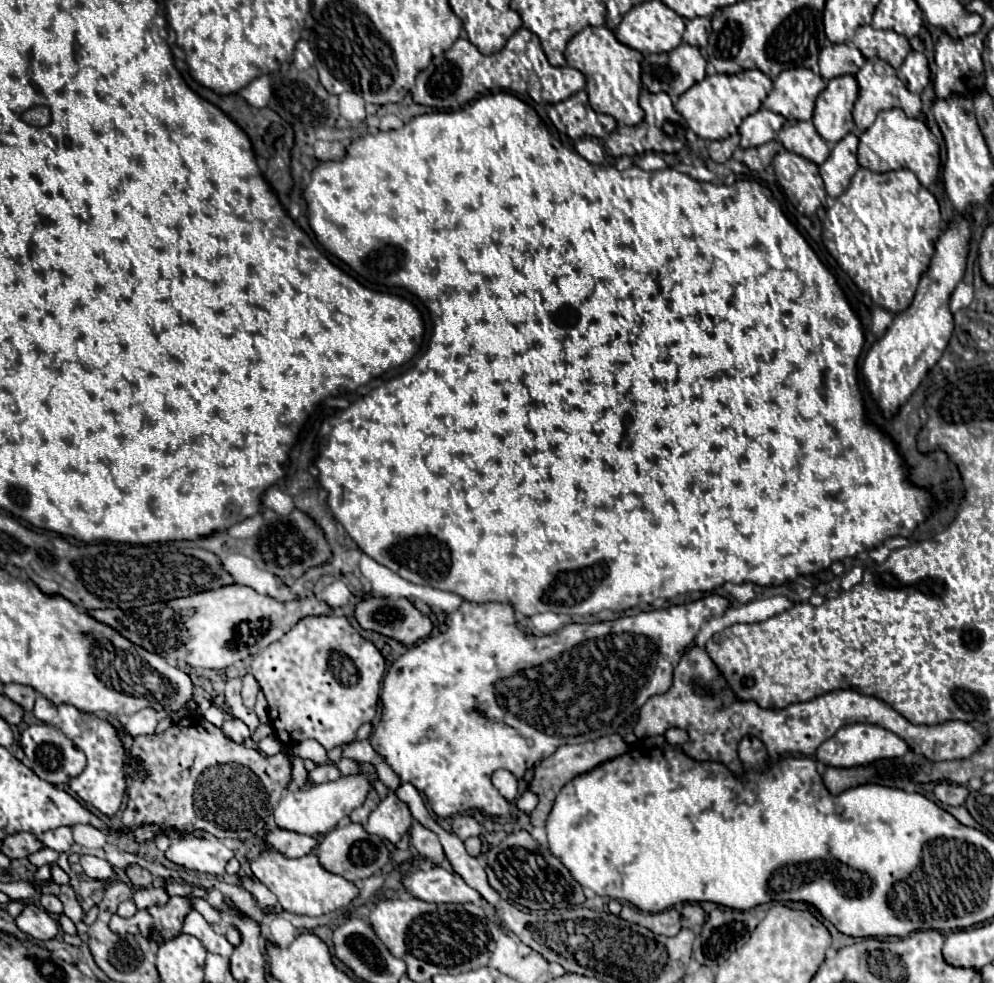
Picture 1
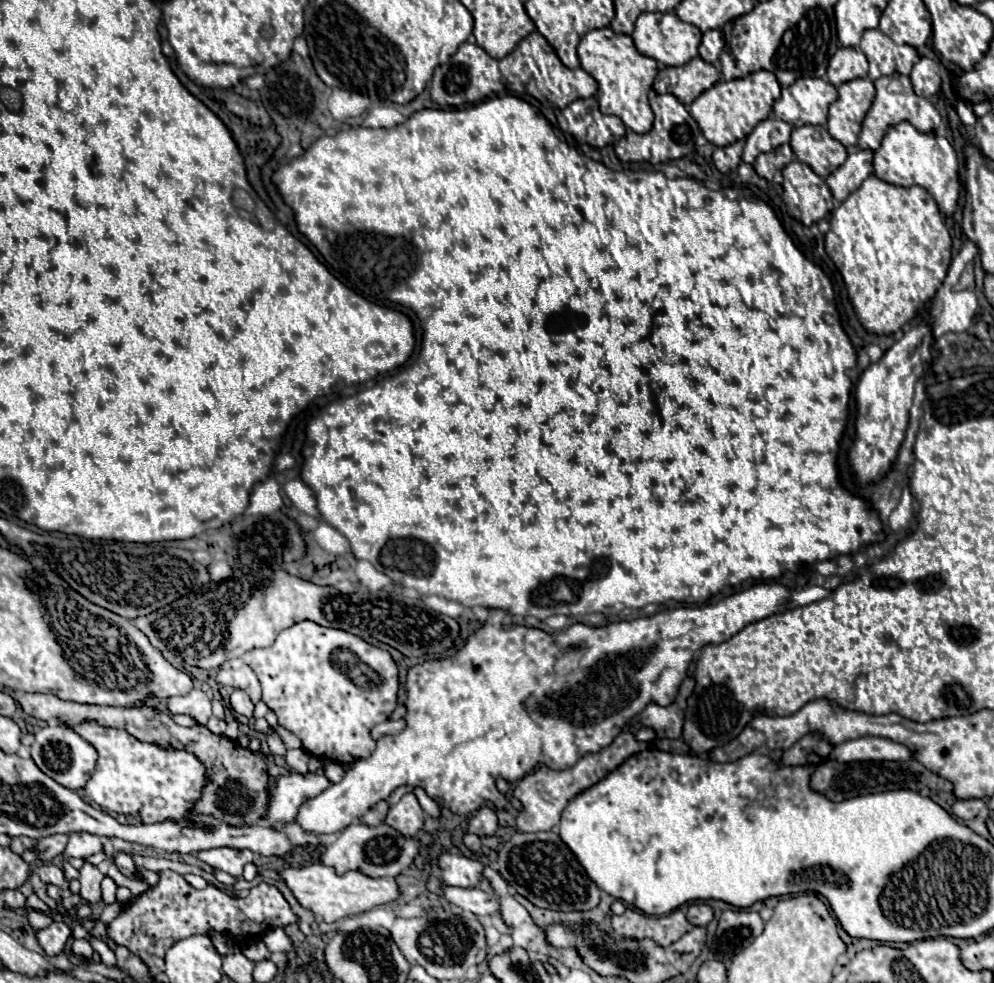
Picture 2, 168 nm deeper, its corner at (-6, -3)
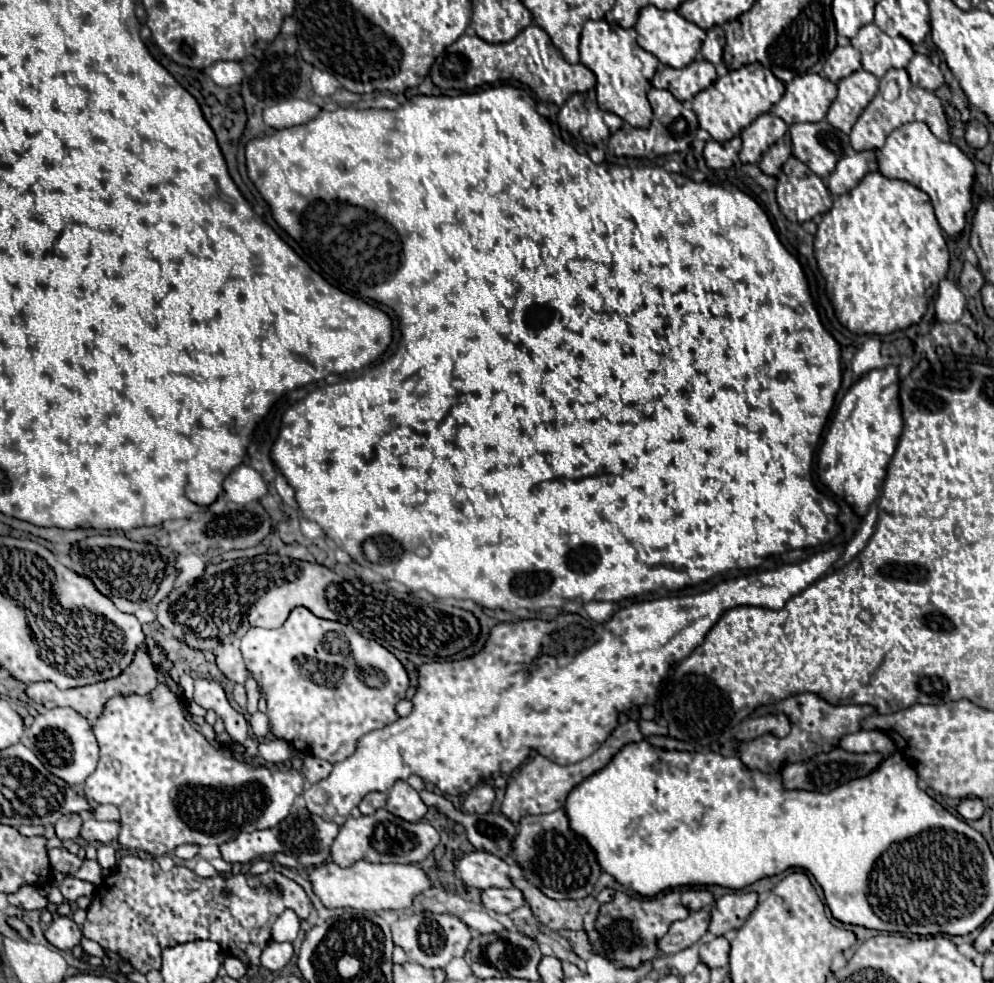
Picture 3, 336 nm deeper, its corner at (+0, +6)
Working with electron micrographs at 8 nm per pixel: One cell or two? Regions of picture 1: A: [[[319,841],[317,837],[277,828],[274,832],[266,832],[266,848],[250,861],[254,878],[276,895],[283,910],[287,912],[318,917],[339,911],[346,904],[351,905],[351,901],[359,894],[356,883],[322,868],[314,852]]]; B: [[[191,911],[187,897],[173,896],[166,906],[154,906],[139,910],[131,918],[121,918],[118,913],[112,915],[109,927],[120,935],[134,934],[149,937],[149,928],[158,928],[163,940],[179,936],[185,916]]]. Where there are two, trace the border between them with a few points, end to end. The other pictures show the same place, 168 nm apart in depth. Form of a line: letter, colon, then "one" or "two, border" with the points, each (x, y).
A: two, border (266, 845), (269, 844), (288, 857), (299, 857), (305, 853), (313, 852)
B: one

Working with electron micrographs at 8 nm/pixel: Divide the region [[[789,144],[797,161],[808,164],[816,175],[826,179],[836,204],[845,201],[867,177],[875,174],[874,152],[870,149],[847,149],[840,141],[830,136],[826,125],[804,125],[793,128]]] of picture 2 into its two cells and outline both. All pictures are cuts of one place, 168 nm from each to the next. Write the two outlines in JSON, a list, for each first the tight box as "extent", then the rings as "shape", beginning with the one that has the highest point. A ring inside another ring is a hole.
[{"extent":[789,125,850,179],"shape":[[[826,125],[793,128],[789,144],[796,160],[808,164],[822,179],[827,179],[837,167],[844,164],[850,152],[830,136]]]},{"extent":[826,149,875,204],"shape":[[[850,149],[844,164],[826,179],[836,204],[845,201],[867,177],[875,174],[873,160],[874,152],[870,149]]]}]

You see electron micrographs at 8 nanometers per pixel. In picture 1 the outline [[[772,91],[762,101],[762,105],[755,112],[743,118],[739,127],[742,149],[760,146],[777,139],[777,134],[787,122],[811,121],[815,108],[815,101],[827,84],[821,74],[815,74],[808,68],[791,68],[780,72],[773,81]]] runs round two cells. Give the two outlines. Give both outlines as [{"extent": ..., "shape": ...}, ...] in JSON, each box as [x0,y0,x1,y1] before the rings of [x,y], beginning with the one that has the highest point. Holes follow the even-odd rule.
[{"extent":[761,68,827,122],"shape":[[[808,68],[780,72],[761,107],[784,116],[786,122],[811,121],[815,101],[827,84],[821,74]]]},{"extent":[739,107,786,149],"shape":[[[760,107],[755,114],[743,118],[739,127],[742,149],[760,146],[766,142],[777,139],[780,129],[786,124],[784,116]]]}]

